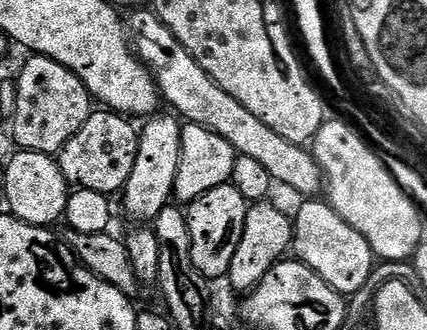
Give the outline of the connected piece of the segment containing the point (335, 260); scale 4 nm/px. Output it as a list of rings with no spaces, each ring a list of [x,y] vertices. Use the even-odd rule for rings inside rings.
[[[305,199],[292,218],[292,252],[319,279],[323,279],[336,293],[352,295],[367,283],[375,266],[375,254],[367,239],[344,221],[325,199]],[[297,252],[297,253],[296,253]]]

